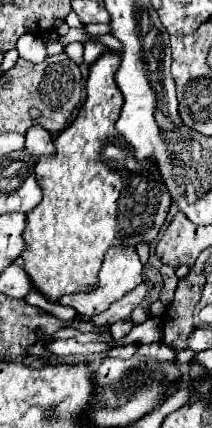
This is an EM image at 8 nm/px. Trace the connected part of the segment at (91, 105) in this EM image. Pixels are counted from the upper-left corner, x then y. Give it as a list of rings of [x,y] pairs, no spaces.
[[[105,51],[89,65],[85,85],[87,97],[79,115],[59,133],[59,137],[53,139],[55,155],[43,155],[35,165],[35,173],[39,175],[43,187],[43,199],[31,213],[27,213],[27,229],[23,233],[25,249],[21,257],[25,259],[25,273],[31,277],[33,287],[45,293],[51,301],[59,301],[63,295],[95,289],[97,273],[107,249],[125,243],[127,239],[131,241],[131,237],[135,237],[137,243],[145,241],[151,245],[157,239],[171,207],[171,195],[159,179],[157,163],[151,159],[137,161],[133,147],[115,131],[115,121],[119,119],[123,107],[123,95],[113,77],[119,63],[119,51]]]

